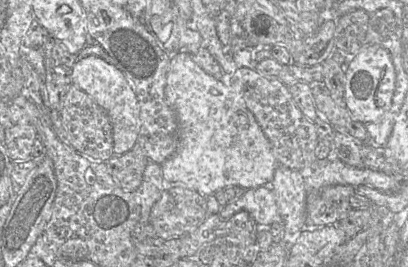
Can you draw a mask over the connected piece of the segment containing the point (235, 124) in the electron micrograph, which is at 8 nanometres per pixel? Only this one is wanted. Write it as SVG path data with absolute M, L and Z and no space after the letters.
M180 51L171 55L165 94L168 104L176 114L179 126L177 149L161 164L166 185L181 185L203 196L213 195L216 191L228 186L240 186L244 189L270 186L279 165L272 145L243 98L224 80L206 73L195 62L192 54Z

